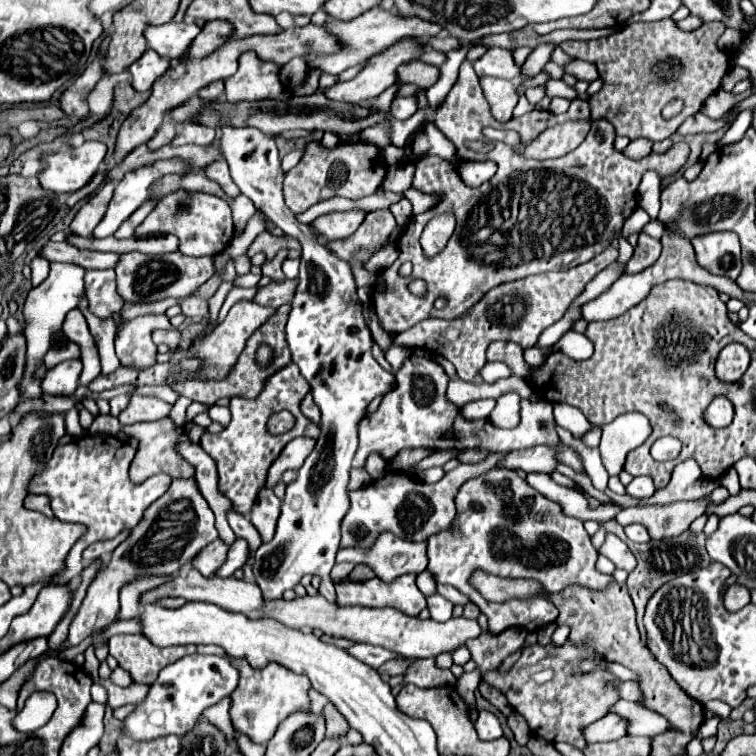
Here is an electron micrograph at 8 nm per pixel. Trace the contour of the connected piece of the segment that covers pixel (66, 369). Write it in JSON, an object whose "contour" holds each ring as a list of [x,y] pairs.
{"contour":[[[79,360],[61,362],[55,368],[47,370],[47,376],[43,378],[41,388],[45,394],[51,394],[51,396],[69,396],[79,386],[79,374],[81,374]]]}

